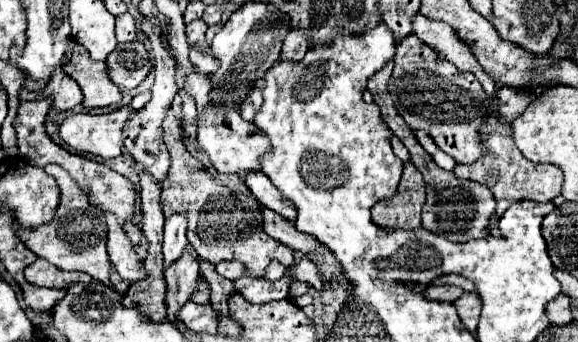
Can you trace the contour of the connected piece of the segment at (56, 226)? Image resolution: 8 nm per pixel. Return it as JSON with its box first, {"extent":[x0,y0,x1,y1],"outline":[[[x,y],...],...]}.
{"extent":[18,164,112,286],"outline":[[[48,164],[46,168],[50,170],[50,176],[56,182],[66,184],[66,196],[62,194],[62,202],[58,204],[56,218],[50,224],[40,226],[36,230],[18,230],[20,240],[24,240],[24,244],[36,256],[48,260],[50,264],[54,264],[54,266],[58,266],[62,270],[86,272],[94,280],[98,280],[98,282],[102,282],[106,286],[112,286],[112,282],[110,282],[112,262],[110,262],[110,258],[106,254],[106,220],[104,220],[104,214],[100,212],[100,208],[94,208],[88,202],[88,198],[78,188],[74,178],[68,176],[60,166]]]}

